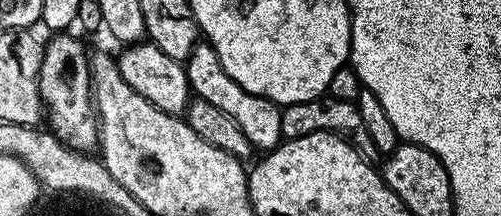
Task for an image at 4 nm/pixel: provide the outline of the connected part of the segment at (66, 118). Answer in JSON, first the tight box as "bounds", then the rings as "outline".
{"bounds":[37,32,99,152],"outline":[[[61,32],[48,43],[44,43],[41,51],[41,67],[37,73],[37,87],[41,93],[44,113],[47,115],[48,129],[55,137],[69,146],[72,150],[93,152],[99,146],[99,119],[97,108],[93,100],[93,75],[91,73],[91,54],[85,51],[85,46],[77,38],[72,38],[72,33]]]}

